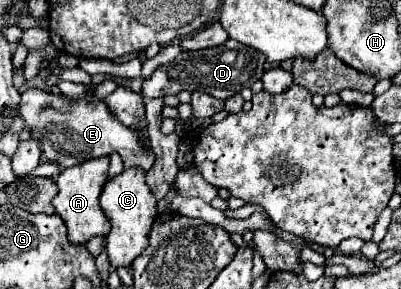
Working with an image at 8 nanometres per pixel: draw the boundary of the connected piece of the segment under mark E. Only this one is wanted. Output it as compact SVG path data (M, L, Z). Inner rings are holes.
M27 88L21 94L21 118L25 120L31 136L39 138L43 156L49 162L57 162L61 168L71 168L85 160L107 156L111 152L119 152L127 168L139 166L143 170L149 170L155 162L153 152L143 152L137 132L117 122L105 102L97 98L87 100L87 96L83 96L71 100L63 94L45 92L41 88Z

